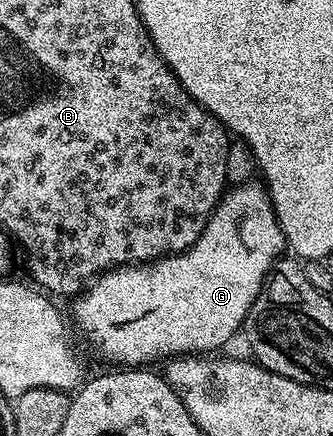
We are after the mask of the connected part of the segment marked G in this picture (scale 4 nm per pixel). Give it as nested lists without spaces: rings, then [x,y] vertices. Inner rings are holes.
[[[259,183],[237,185],[219,198],[205,231],[201,231],[197,243],[190,245],[186,253],[161,257],[154,263],[121,265],[99,274],[70,302],[69,317],[74,328],[78,332],[80,329],[88,343],[96,345],[100,355],[115,367],[147,367],[152,364],[150,361],[163,363],[184,355],[211,355],[242,330],[244,319],[265,287],[267,274],[284,253],[283,232],[266,188]]]

